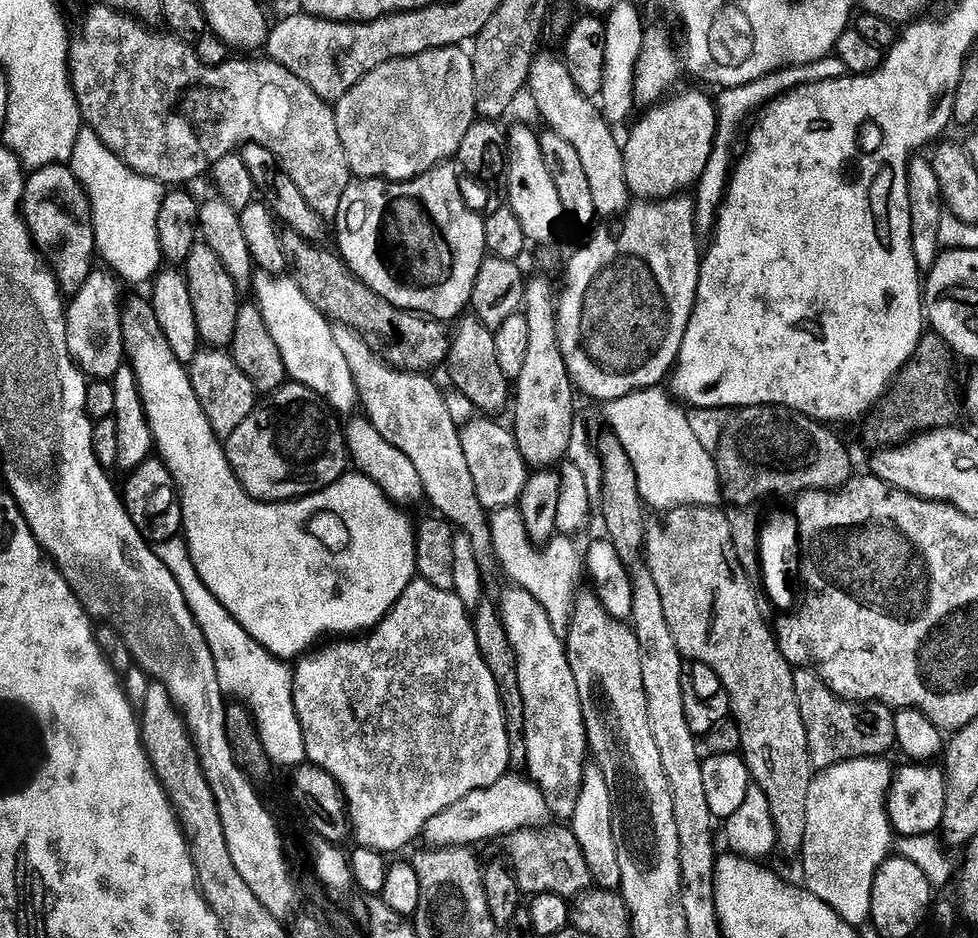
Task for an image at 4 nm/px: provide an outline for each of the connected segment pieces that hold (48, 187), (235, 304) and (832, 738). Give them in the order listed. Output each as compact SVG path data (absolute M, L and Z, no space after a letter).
M52 164L48 168L35 169L27 177L24 185L24 198L22 201L22 215L24 223L32 234L32 239L38 245L41 253L49 252L52 255L52 275L60 284L60 291L65 297L77 296L87 279L94 271L92 259L97 259L96 235L92 229L92 206L88 202L88 195L84 193L84 187L78 182L78 178L72 173L71 167L62 164Z
M198 246L188 259L186 279L190 290L190 302L194 302L194 316L198 322L201 341L212 350L227 349L238 330L238 316L242 303L235 278L228 273L223 258L214 249Z
M797 671L794 690L798 698L798 710L806 726L806 742L810 750L812 767L816 770L833 768L847 760L884 758L896 743L896 712L886 704L857 704L835 696L821 682L815 672Z

